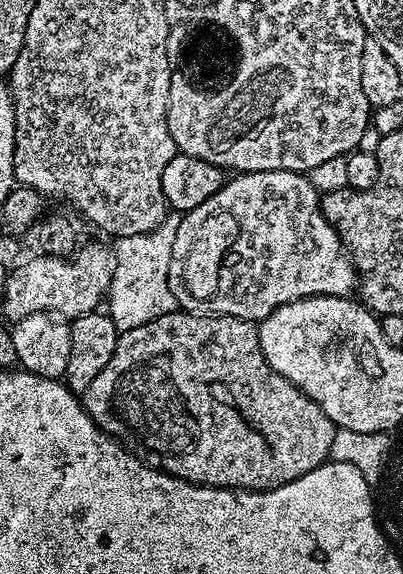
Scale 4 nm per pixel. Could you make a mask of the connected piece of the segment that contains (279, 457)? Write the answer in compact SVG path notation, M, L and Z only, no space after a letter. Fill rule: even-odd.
M174 311L171 313L164 313L162 317L158 317L157 320L152 321L149 325L144 325L143 327L135 327L134 329L122 332L117 339L117 346L115 347L115 356L119 357L121 361L127 361L127 367L133 363L133 361L137 361L137 359L143 359L141 363L139 363L139 367L137 367L137 378L145 379L150 375L154 375L157 377L160 384L167 385L169 389L173 389L173 393L177 393L177 401L181 401L181 409L185 409L185 413L177 413L177 417L189 417L189 421L193 421L193 435L197 437L197 445L199 445L199 441L205 437L205 439L209 439L211 435L213 437L223 437L225 439L225 445L227 445L227 441L229 441L229 445L245 445L245 433L267 433L267 445L259 445L259 451L263 451L263 455L261 455L261 459L263 459L263 469L261 469L261 459L259 459L259 467L257 467L257 461L253 461L251 459L251 463L255 463L255 467L249 471L249 459L233 459L233 461L229 461L227 457L223 457L221 453L217 455L217 453L213 453L211 449L203 449L203 447L199 447L201 451L193 450L191 455L183 455L183 459L177 459L177 461L171 461L171 463L167 463L167 465L163 466L161 469L161 439L165 439L165 433L173 433L173 429L169 429L169 421L165 421L165 413L125 413L125 391L123 389L116 389L115 394L112 397L111 409L115 414L116 420L121 423L121 433L126 437L127 440L133 441L133 446L131 446L132 452L134 454L140 455L145 464L155 468L160 469L162 473L171 473L175 477L184 477L188 479L188 477L193 474L193 472L199 473L201 471L201 459L203 459L203 473L205 473L205 477L203 477L203 485L210 485L212 489L236 489L238 491L260 491L263 489L273 489L276 485L292 485L295 479L299 479L304 473L309 473L313 469L318 469L321 465L324 465L327 458L330 456L331 450L334 448L334 434L335 434L335 426L332 421L330 421L328 415L316 405L309 396L307 396L304 391L299 388L297 385L292 385L286 377L283 375L279 375L276 373L272 367L270 367L267 359L263 355L263 351L261 350L261 344L259 343L259 335L257 334L258 326L251 321L244 321L243 319L239 319L238 317L219 317L216 315L202 315L199 313L191 313L188 311Z

